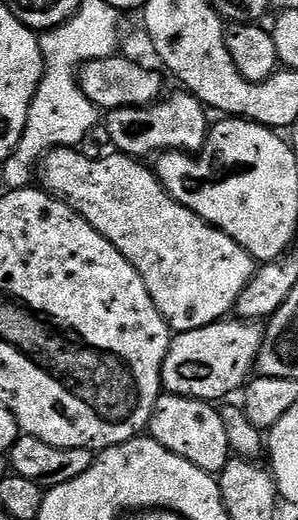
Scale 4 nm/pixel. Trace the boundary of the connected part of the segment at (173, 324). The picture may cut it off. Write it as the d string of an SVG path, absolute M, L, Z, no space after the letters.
M52 148L46 156L41 157L36 169L35 176L39 181L40 187L57 199L62 200L67 206L71 206L83 218L87 218L87 222L91 222L91 226L95 226L95 230L99 230L99 234L103 234L103 238L107 238L107 242L111 242L111 246L115 246L115 250L119 250L119 254L123 254L123 258L127 258L135 266L137 273L143 278L143 286L147 286L147 294L151 294L151 298L155 302L155 306L159 310L159 314L163 314L163 318L168 322L170 329L174 333L186 332L187 330L199 330L208 324L216 324L228 317L230 313L236 309L237 299L245 292L245 287L253 278L255 271L255 261L252 256L247 254L247 250L243 250L243 246L239 246L229 235L221 232L214 224L209 224L203 218L199 218L199 214L195 214L191 210L187 210L187 206L183 206L179 201L173 199L165 189L161 181L157 179L152 171L149 172L144 168L144 163L138 162L134 157L124 154L112 154L113 156L101 156L98 160L92 160L89 156L84 156L81 150L77 148Z

